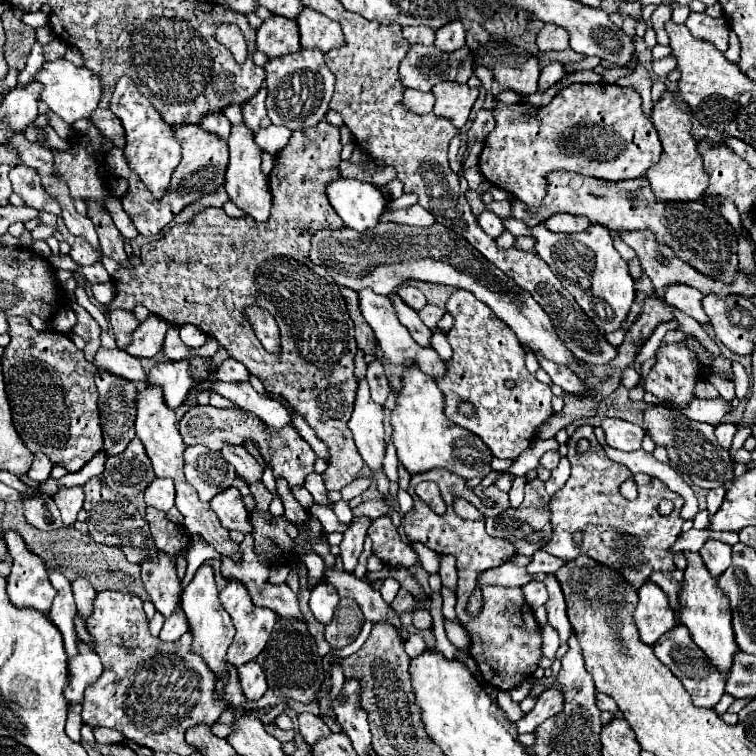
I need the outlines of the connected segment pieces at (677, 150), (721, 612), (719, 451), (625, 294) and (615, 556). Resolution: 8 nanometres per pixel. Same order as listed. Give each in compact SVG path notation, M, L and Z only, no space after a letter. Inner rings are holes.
M665 92L653 108L653 126L659 134L663 152L661 160L647 170L651 190L659 200L699 200L709 184L709 176L703 170L703 160L697 150L697 140L691 136L691 118L677 106L673 92Z
M685 550L685 558L687 558L687 568L685 568L683 584L681 584L681 594L679 594L681 612L677 616L677 622L689 628L693 642L697 642L699 648L709 656L713 666L717 666L719 672L723 672L723 676L727 676L729 664L733 664L733 656L739 650L735 636L733 636L733 628L731 628L729 600L723 594L723 590L717 586L717 580L713 576L709 576L709 572L697 552Z
M663 404L649 406L649 410L645 412L645 422L647 422L647 432L653 438L653 442L667 450L671 466L681 476L685 476L691 484L709 490L709 488L719 488L733 482L735 476L733 476L733 464L731 464L729 452L717 444L711 424L693 422Z
M505 218L503 226L515 236L531 236L535 240L537 256L553 270L559 282L573 294L577 304L593 320L595 326L599 326L605 332L621 328L623 320L629 314L629 306L635 300L635 288L633 278L629 276L629 266L615 250L607 228L593 224L577 234L557 234L549 232L543 224L529 228L525 222L515 218Z
M579 426L573 432L573 436L569 438L567 458L571 462L571 476L565 482L565 486L551 496L549 506L553 538L543 550L553 556L561 556L563 560L575 560L577 556L585 554L621 572L635 590L639 590L639 586L649 578L651 572L675 570L669 546L681 534L683 518L679 512L683 506L683 498L671 492L661 480L651 478L647 474L631 474L631 470L627 470L625 466L611 462L595 438L593 426ZM579 440L589 442L589 450L583 454L575 452ZM629 478L637 484L639 494L635 500L627 500L619 492L621 484ZM663 498L675 502L675 510L669 516L661 516L657 512L657 506ZM577 530L581 530L583 534L581 546L573 544L573 534Z

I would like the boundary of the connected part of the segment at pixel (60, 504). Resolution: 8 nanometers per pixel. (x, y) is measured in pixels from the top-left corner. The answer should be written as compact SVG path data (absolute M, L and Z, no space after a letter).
M59 486L53 500L57 504L57 508L61 510L61 516L63 516L63 522L67 526L71 526L75 522L75 516L77 512L83 508L83 490L79 486L73 486L73 488L65 488L65 486Z

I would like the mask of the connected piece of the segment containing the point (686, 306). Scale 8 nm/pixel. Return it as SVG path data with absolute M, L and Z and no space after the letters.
M673 284L673 288L667 288L667 292L665 292L667 304L685 312L693 320L697 320L701 326L705 326L705 324L709 324L709 316L703 312L701 300L703 300L701 292L689 288L689 286L683 286L683 284Z

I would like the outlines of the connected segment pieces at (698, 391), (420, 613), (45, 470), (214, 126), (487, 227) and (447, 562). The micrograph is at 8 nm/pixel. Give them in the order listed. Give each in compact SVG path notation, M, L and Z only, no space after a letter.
M699 378L699 380L695 382L695 396L697 396L697 398L717 398L719 392L717 392L717 388L711 386L707 380Z
M413 610L413 626L419 630L431 628L431 614L427 610Z
M35 452L33 456L35 456L35 458L33 458L33 464L31 464L31 470L27 472L27 476L33 478L33 480L45 482L45 480L49 478L49 474L51 474L53 464L51 464L51 460L49 460L43 452Z
M211 112L207 116L201 118L201 126L207 130L207 132L213 132L217 136L221 136L223 140L229 138L229 132L231 132L231 122L221 114L221 112Z
M483 210L479 216L477 216L477 222L479 226L493 238L497 238L501 232L503 232L503 226L501 226L501 218L489 210Z
M441 556L441 568L439 576L443 580L443 586L455 590L457 586L457 570L455 570L455 556Z

